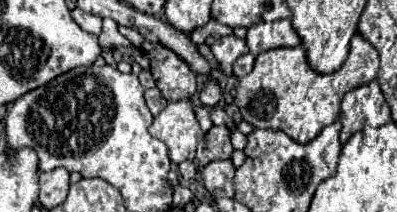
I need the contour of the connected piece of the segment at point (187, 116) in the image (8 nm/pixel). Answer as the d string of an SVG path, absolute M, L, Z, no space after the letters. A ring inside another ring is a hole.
M190 99L172 101L154 117L150 125L150 135L164 141L172 163L182 163L184 159L194 159L198 139L202 139L202 129L194 113Z

